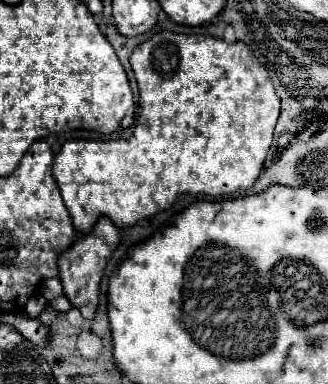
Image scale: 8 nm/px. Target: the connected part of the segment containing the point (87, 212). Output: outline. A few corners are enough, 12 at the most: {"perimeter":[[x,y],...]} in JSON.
{"perimeter":[[240,42],[130,56],[130,140],[52,166],[78,234],[252,188],[280,98]]}

